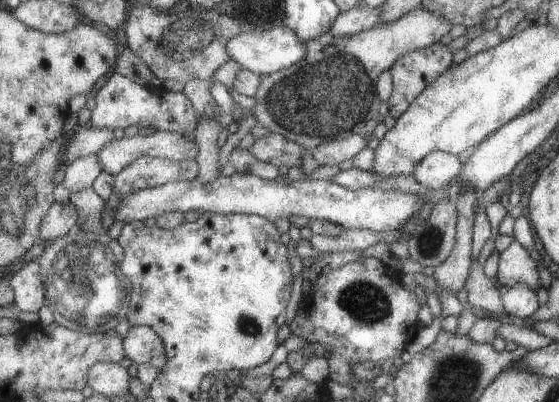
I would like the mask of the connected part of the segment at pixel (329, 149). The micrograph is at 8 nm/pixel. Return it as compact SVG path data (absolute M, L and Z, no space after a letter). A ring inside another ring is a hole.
M360 134L338 138L337 140L323 141L316 148L309 149L312 158L320 166L338 165L346 159L353 158L362 148L365 147L366 141L360 137Z

